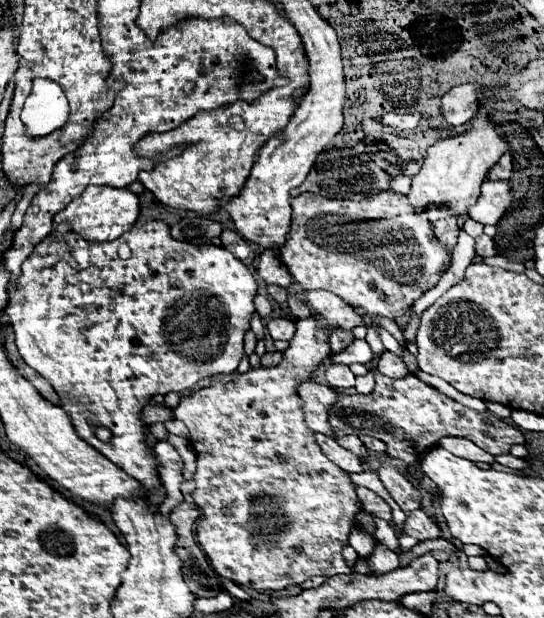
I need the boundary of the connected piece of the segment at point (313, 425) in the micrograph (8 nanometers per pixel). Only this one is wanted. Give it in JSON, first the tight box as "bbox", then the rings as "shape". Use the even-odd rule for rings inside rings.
{"bbox":[298,381,336,435],"shape":[[[302,381],[298,385],[298,397],[302,401],[302,413],[304,421],[312,431],[332,435],[332,429],[328,425],[328,409],[332,403],[336,403],[336,393],[316,381]]]}

